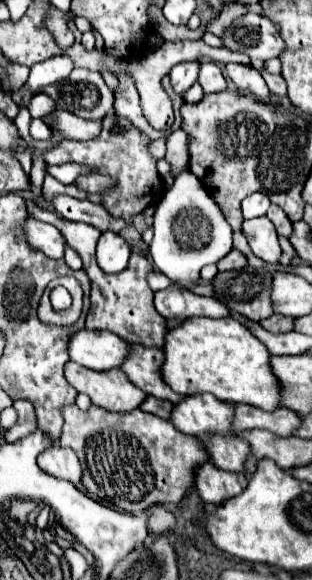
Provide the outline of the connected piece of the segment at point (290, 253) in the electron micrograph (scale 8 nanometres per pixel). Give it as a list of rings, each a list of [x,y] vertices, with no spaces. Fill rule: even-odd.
[[[279,236],[279,243],[282,249],[282,260],[279,263],[282,266],[290,266],[290,262],[296,258],[296,250],[292,248],[289,239],[284,236]]]

